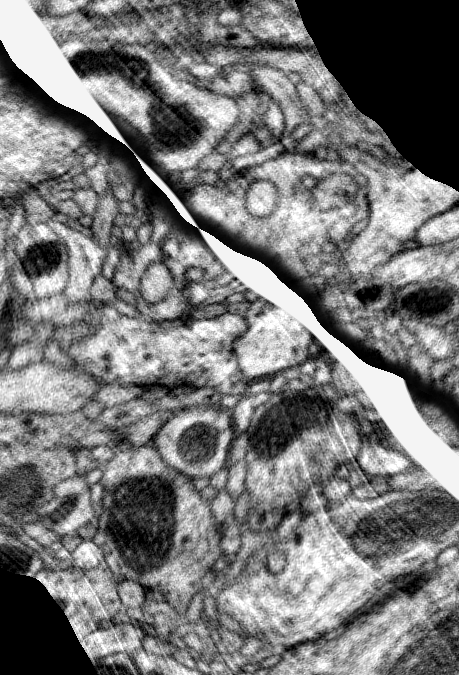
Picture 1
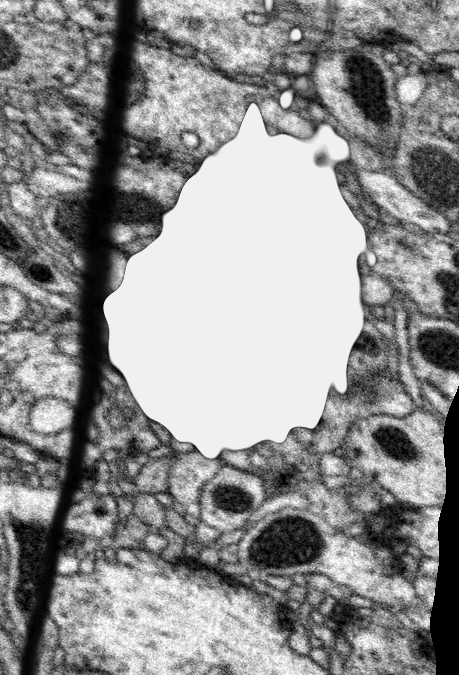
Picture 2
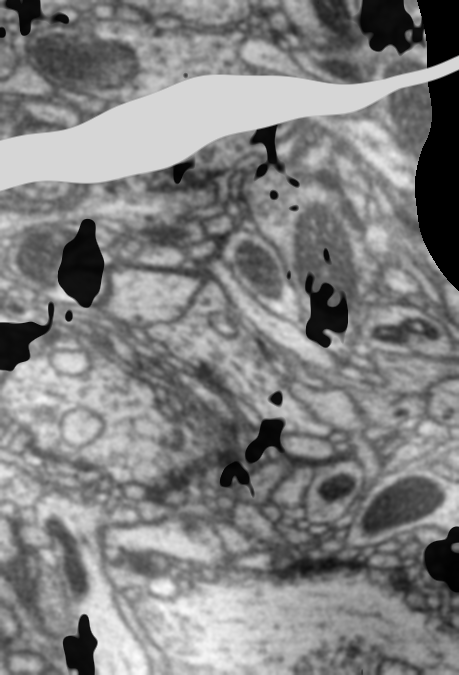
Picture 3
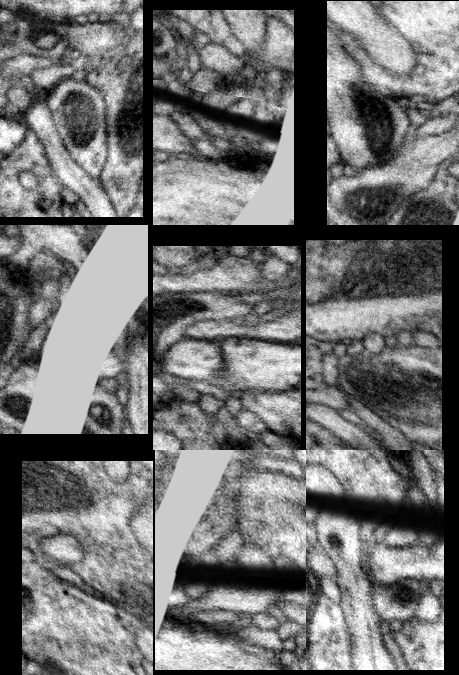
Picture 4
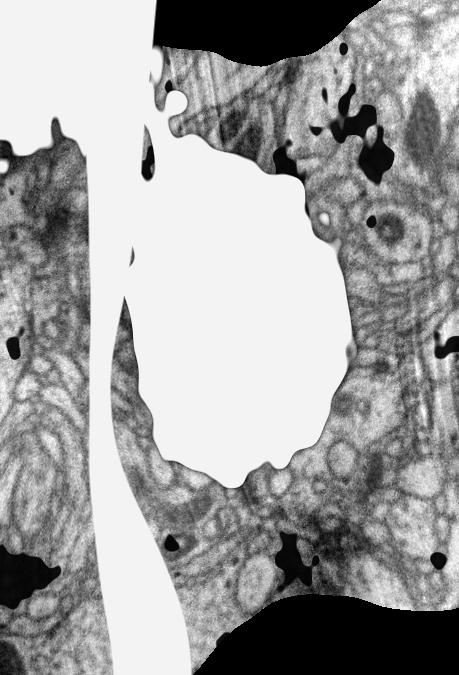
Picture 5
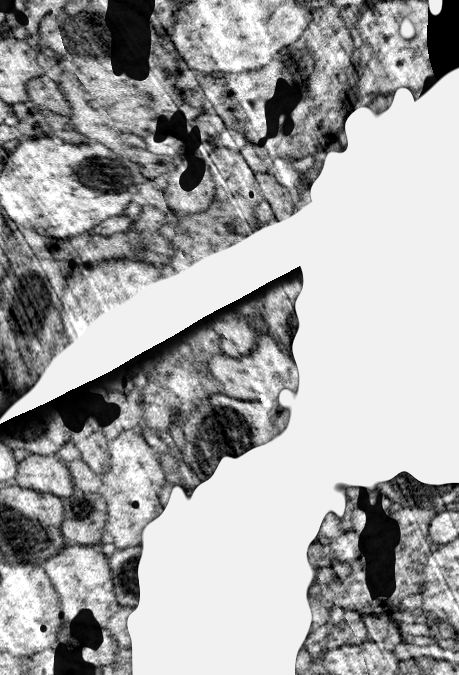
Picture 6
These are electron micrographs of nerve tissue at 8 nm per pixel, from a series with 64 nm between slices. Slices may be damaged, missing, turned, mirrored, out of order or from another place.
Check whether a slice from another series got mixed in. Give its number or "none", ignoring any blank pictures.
6

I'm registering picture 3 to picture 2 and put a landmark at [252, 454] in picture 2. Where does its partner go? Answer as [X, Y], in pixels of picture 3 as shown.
[340, 446]

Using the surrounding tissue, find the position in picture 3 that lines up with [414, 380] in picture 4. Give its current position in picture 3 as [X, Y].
[107, 51]

